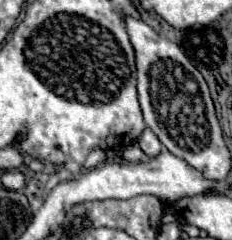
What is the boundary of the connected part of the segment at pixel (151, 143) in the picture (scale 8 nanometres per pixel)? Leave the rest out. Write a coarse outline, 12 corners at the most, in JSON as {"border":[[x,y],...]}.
{"border":[[144,129],[138,143],[148,157],[160,153],[162,143],[152,129]]}

